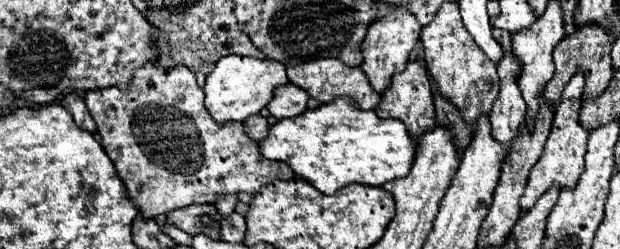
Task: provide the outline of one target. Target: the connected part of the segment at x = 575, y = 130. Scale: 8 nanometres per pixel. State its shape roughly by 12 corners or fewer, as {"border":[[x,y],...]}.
{"border":[[583,71],[563,89],[521,209],[553,185],[575,187],[589,131],[579,123]]}

